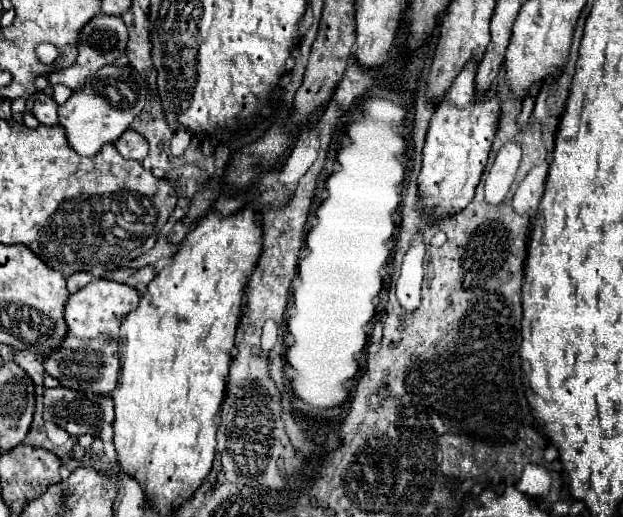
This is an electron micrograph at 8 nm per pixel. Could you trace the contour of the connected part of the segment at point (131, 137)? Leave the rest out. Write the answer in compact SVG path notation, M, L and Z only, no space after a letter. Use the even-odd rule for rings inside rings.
M127 130L127 134L123 134L119 140L117 140L117 150L123 158L127 160L143 160L147 156L147 142L145 138L135 132L135 130Z

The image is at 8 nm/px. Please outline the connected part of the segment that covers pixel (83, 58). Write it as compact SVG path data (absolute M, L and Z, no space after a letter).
M97 14L79 34L79 56L77 56L77 62L71 68L65 68L65 70L49 74L51 84L65 84L71 90L79 90L79 86L83 86L83 82L87 78L91 78L91 74L95 74L97 70L101 70L107 64L113 64L117 58L121 58L125 54L127 40L129 40L129 32L127 32L125 22L119 16Z

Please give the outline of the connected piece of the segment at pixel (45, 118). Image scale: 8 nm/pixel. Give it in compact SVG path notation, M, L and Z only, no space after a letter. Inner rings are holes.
M37 94L35 102L33 102L33 114L41 124L59 124L57 118L57 102L45 94Z

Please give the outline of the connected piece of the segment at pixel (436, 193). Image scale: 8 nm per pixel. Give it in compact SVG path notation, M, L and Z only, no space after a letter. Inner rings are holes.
M471 62L471 66L467 66L459 78L455 78L447 98L439 102L429 122L427 142L423 148L423 168L419 174L419 190L423 194L423 204L433 208L435 218L455 214L471 202L499 126L501 100L489 92L483 96L477 94L477 64L479 62Z

